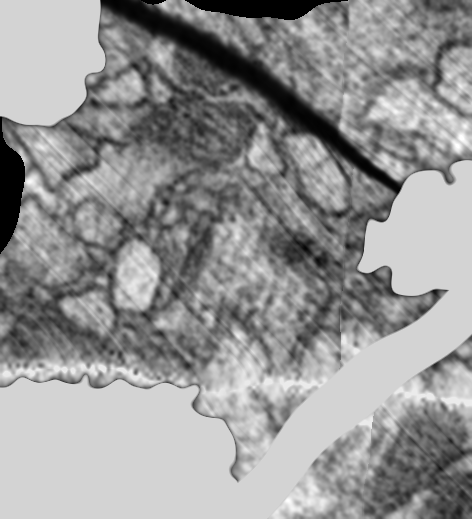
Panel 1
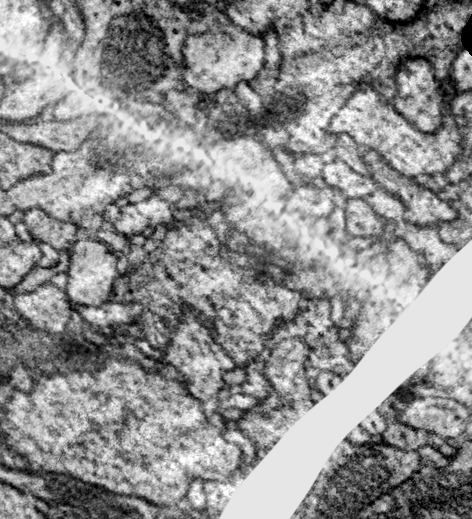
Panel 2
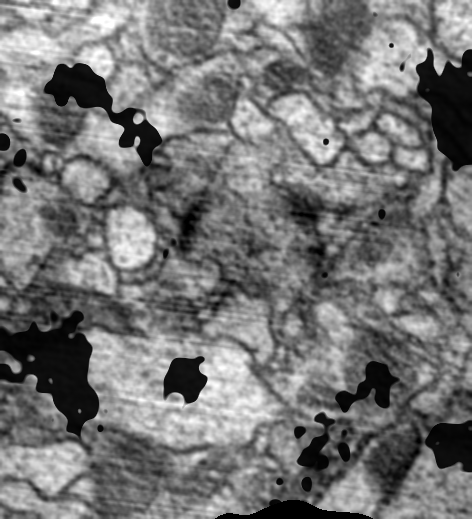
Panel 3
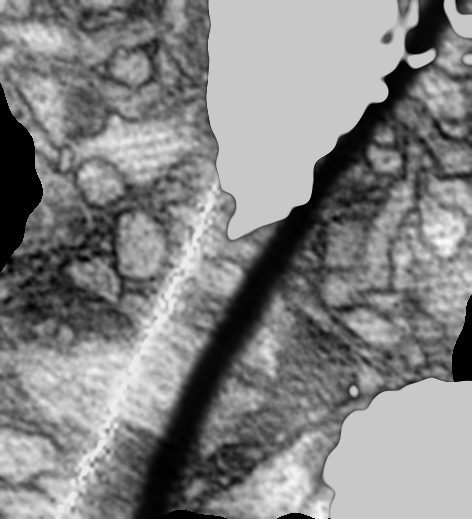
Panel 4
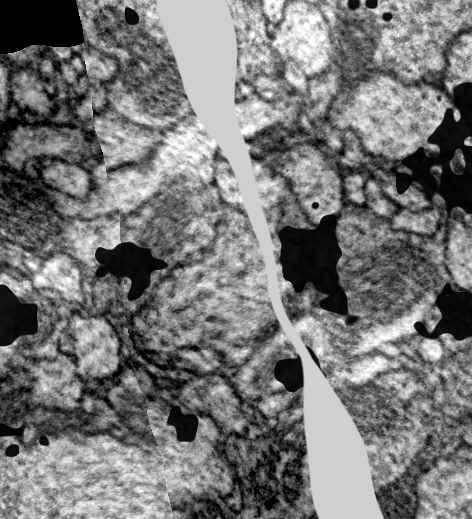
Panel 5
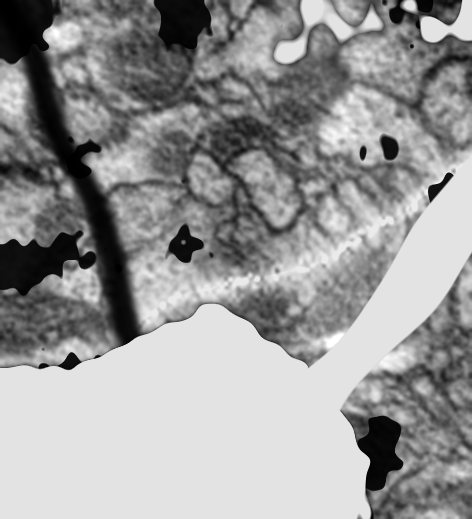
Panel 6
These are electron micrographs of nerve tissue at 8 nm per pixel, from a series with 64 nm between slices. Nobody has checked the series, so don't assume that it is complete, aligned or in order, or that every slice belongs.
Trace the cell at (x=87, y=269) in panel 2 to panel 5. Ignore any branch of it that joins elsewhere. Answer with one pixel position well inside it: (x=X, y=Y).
(x=97, y=348)

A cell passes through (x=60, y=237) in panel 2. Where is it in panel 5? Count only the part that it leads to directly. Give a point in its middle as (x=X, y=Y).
(x=59, y=272)

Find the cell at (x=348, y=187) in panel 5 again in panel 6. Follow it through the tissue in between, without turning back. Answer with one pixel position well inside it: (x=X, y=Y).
(x=312, y=189)

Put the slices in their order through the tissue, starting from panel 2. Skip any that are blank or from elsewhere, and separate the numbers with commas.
2, 1, 4, 3, 6, 5

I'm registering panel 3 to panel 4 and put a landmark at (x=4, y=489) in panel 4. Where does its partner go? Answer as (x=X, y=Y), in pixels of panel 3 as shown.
(x=46, y=501)

